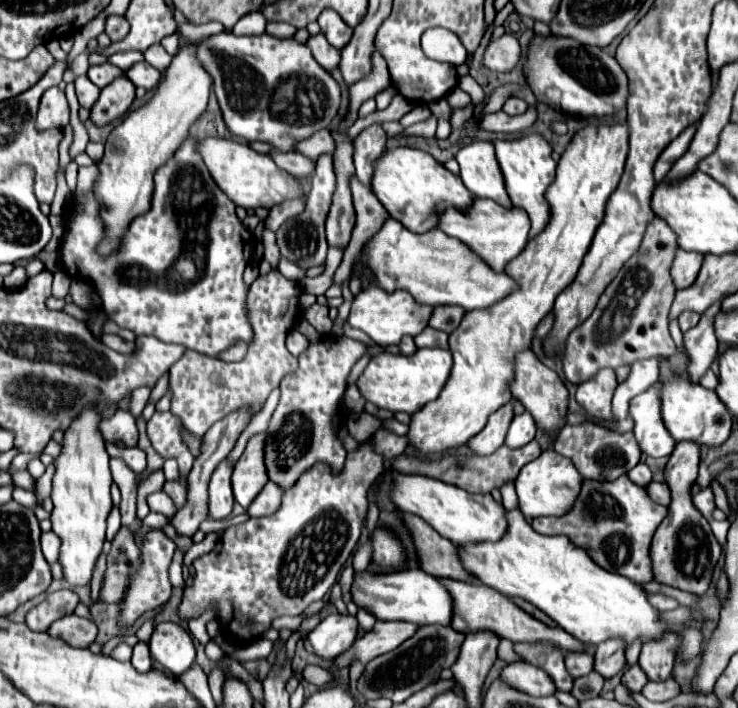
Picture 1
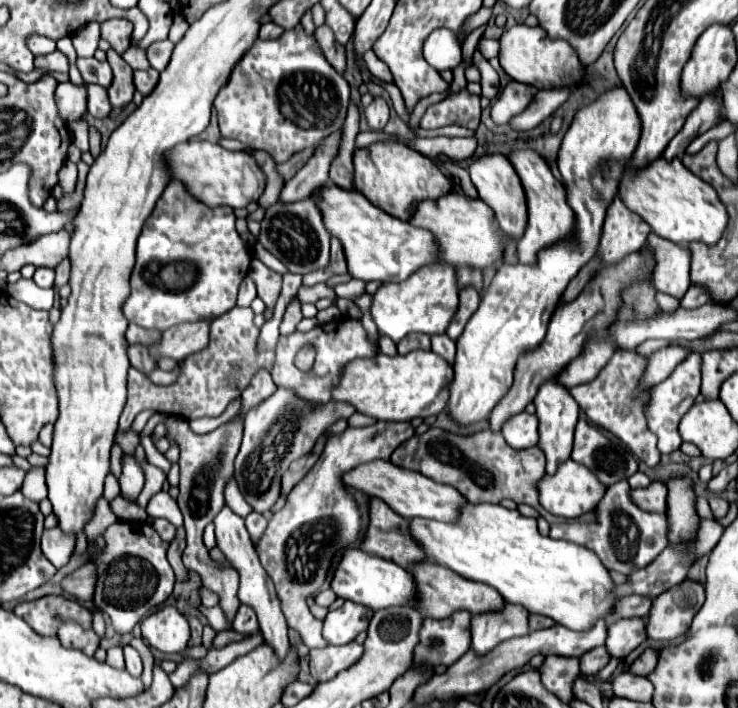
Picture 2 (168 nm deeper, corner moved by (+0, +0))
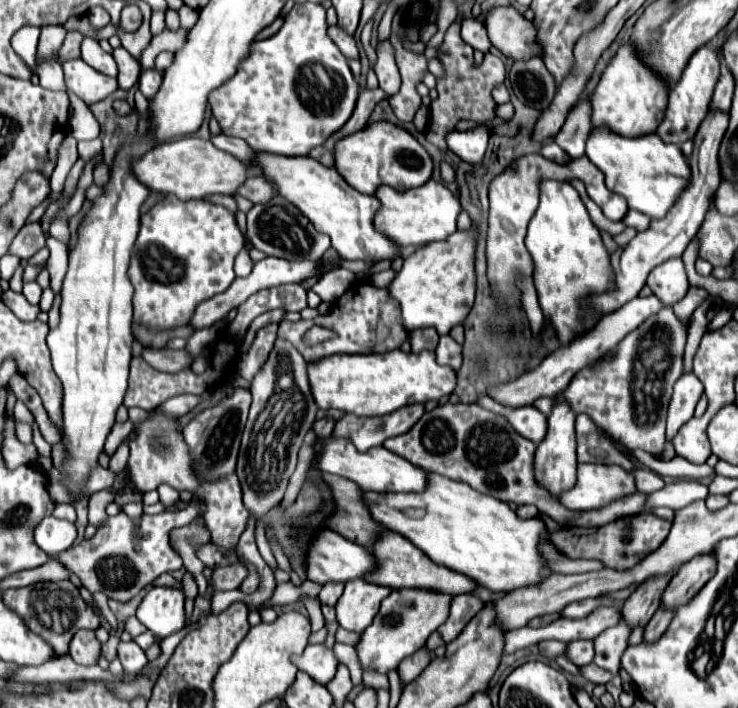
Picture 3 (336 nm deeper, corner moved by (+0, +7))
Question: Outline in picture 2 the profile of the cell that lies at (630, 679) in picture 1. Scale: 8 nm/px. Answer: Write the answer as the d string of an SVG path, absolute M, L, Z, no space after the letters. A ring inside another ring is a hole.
M645 649L645 651L631 663L629 673L639 675L639 677L645 677L645 675L649 675L649 673L655 669L655 665L657 665L657 651Z

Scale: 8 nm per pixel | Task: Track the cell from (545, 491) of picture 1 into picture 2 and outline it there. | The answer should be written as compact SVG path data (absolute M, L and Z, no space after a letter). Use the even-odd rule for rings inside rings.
M567 459L565 463L561 463L557 467L555 475L545 473L543 479L537 481L537 493L539 493L539 503L545 511L549 511L555 517L575 519L575 517L581 517L581 515L593 511L593 507L601 501L601 497L605 493L605 485L601 485L597 481L597 477L585 465L579 465L571 459Z

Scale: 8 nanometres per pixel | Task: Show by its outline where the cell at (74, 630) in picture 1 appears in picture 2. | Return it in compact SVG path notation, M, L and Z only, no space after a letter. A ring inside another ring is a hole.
M73 621L61 623L61 627L57 631L57 637L61 639L61 643L65 647L79 649L79 651L83 651L89 657L99 647L99 635L93 629L83 629L79 623L73 623Z

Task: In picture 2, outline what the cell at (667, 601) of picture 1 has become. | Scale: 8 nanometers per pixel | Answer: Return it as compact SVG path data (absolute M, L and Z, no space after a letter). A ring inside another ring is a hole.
M643 595L621 597L621 601L617 603L615 613L609 617L609 623L617 621L617 619L623 619L623 617L641 617L641 619L645 619L651 611L651 605L653 605L653 599L643 597Z

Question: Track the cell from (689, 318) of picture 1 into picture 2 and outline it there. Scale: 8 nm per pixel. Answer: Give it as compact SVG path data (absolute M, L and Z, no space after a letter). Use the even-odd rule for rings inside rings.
M691 285L691 287L687 289L687 293L685 293L685 297L681 299L681 307L685 307L685 309L697 309L697 307L705 305L707 301L709 301L707 291L703 291L703 289L697 287L697 285Z

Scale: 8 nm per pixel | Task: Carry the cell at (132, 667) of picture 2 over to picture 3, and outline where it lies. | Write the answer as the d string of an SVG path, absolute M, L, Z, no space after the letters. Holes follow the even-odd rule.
M129 640L129 642L119 642L117 652L119 652L119 660L121 660L125 672L131 674L131 676L133 676L133 674L139 674L139 672L145 668L145 664L147 664L145 652L143 652L133 640Z

